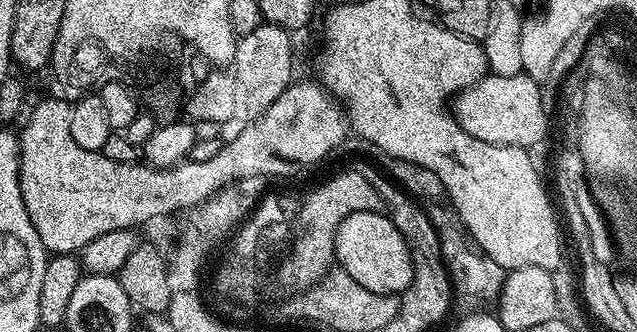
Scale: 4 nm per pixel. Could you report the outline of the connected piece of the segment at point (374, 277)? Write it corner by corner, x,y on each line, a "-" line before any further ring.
369,210
353,211
338,224
338,230
334,236
335,262
340,269
347,272
347,276
359,280
363,288
377,294
400,295
413,282
413,261
409,255
407,244
399,232
399,228
393,223
388,213

